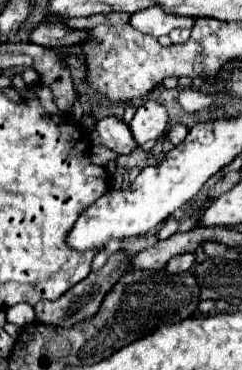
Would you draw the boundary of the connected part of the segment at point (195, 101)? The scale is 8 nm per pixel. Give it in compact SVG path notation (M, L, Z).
M189 88L182 89L178 95L178 101L186 113L196 113L206 107L210 107L217 99L217 94L203 93Z

